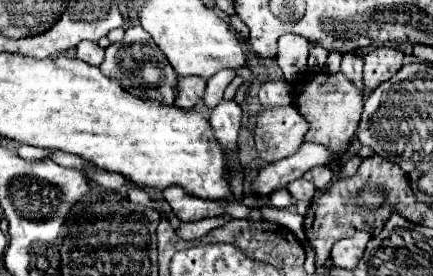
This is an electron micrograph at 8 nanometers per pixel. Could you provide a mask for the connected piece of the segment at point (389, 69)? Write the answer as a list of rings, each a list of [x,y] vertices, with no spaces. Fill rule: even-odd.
[[[380,48],[364,58],[364,94],[372,94],[384,80],[390,80],[404,64],[404,54],[398,50]]]

